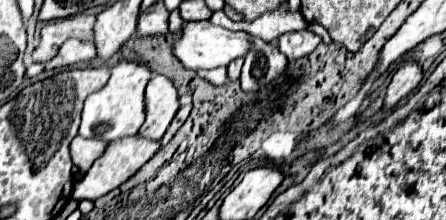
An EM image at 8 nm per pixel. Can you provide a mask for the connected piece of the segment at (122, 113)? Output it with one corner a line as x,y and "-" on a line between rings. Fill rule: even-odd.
120,60
112,68
112,76
102,86
102,90
96,90
90,94
84,102
82,110
82,124
80,124
80,136
84,138
98,138
102,142
112,142
122,136
134,136
142,122
144,122
144,88
150,82
152,72
148,66
132,60

